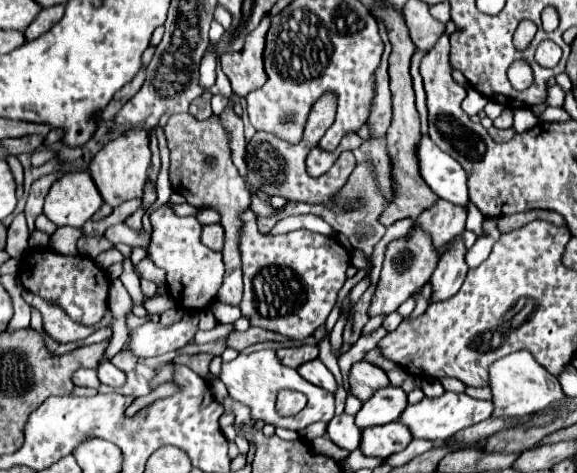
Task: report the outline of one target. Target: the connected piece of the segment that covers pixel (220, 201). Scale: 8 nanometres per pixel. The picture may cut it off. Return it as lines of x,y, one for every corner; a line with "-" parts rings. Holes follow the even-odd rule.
171,115
169,121
163,127
171,157
169,167
169,181
175,193
181,193
189,205
201,207
201,205
215,205
215,209
221,213
221,225
225,229
225,249
222,251
223,263
225,263
225,281
219,289
217,299
229,305
239,305
243,295
243,281
241,281
241,259
239,259
239,211
245,211
251,201
251,193
239,175
237,167
231,161
231,149
225,135
225,129
221,127
219,117
211,117
207,121
195,121
193,117
-
207,159
213,159
211,165
207,165

